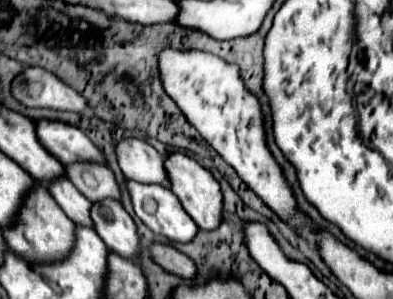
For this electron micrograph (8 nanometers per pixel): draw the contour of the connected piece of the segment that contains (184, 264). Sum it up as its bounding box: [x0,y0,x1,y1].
[149,242,197,278]

